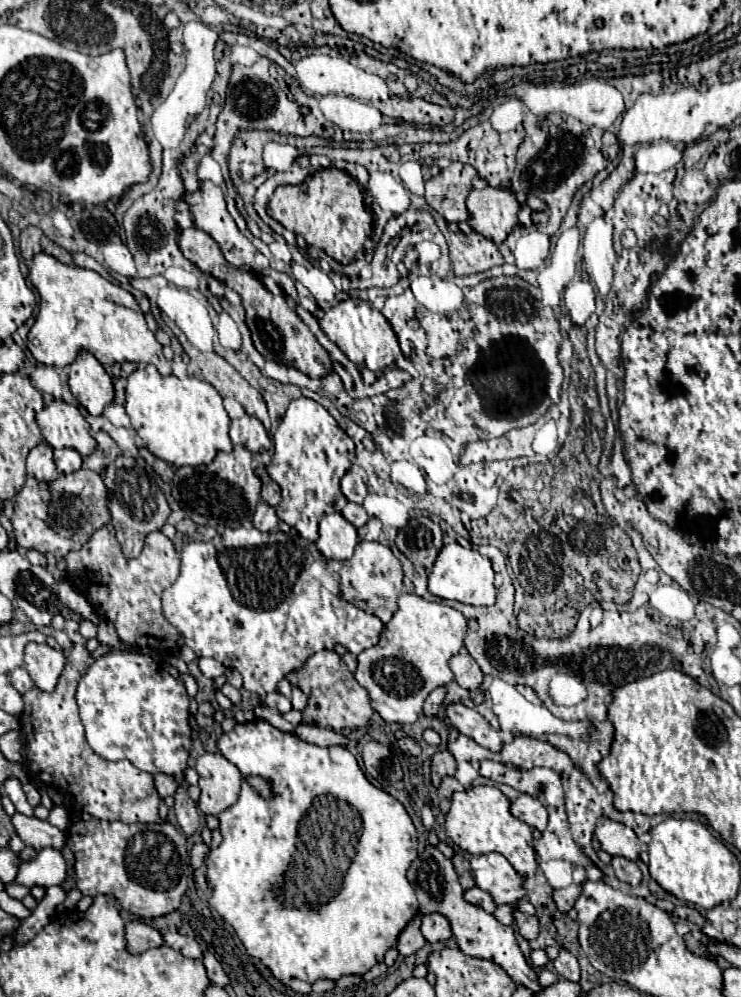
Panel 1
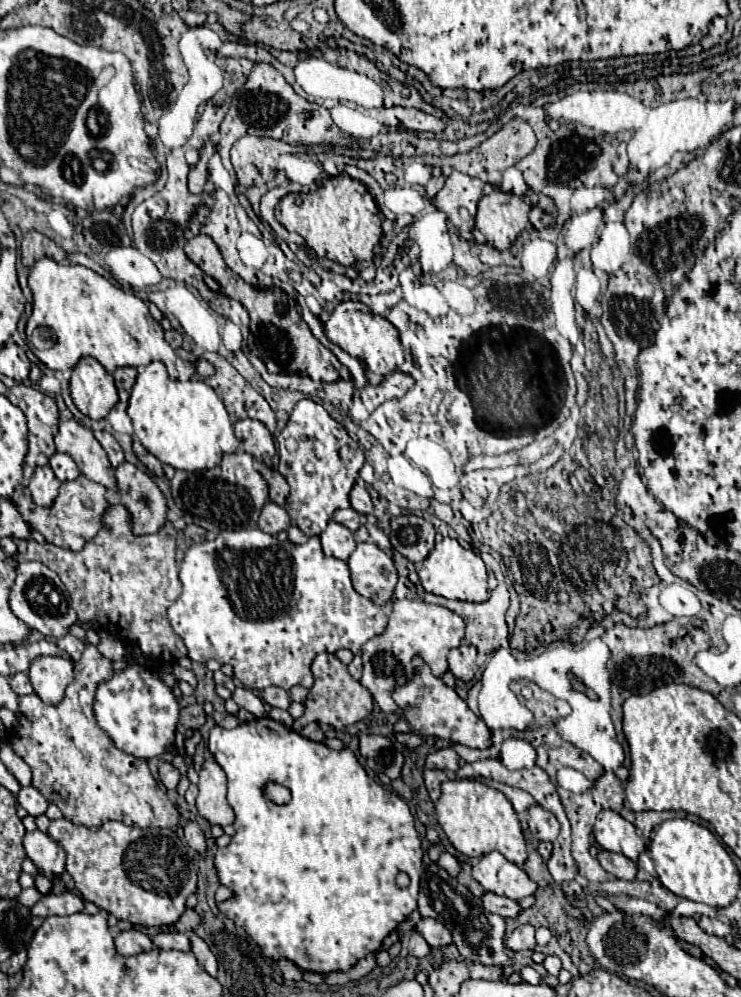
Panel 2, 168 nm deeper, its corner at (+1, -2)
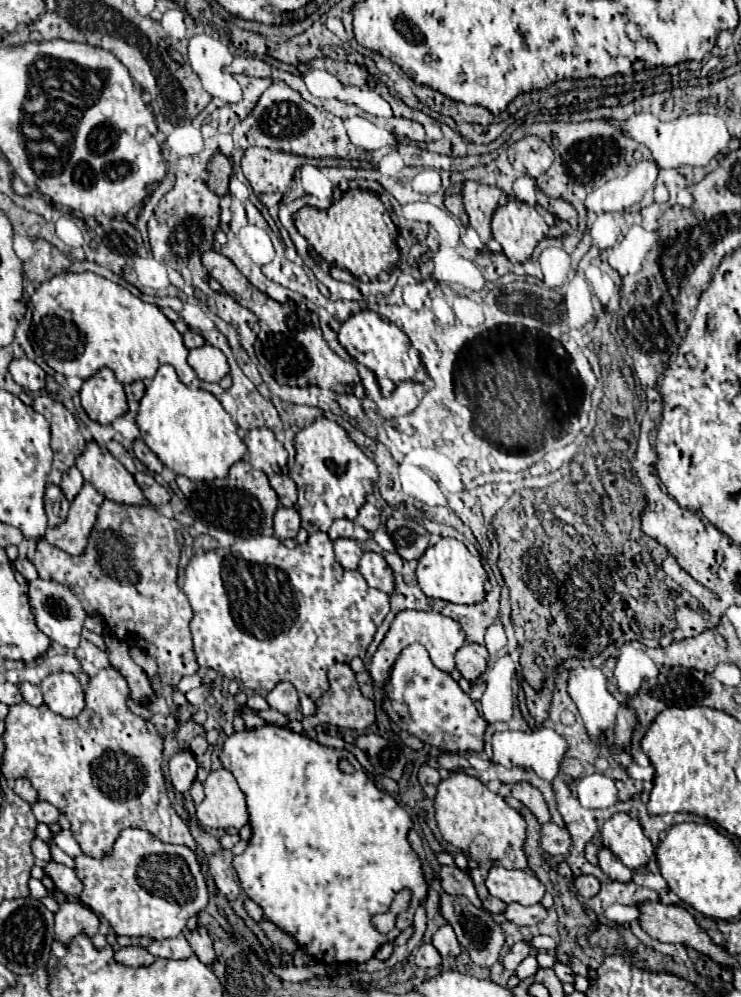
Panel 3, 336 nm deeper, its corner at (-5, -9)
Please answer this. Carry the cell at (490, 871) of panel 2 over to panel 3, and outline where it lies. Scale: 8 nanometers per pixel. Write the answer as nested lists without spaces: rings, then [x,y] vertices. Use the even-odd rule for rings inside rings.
[[[492,866],[486,878],[486,888],[490,896],[500,898],[502,902],[518,902],[524,906],[538,904],[544,896],[544,884],[530,872],[508,870],[502,866]]]

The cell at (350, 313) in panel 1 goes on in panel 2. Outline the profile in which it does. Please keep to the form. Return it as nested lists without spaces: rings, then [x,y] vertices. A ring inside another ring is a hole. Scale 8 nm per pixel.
[[[342,301],[324,323],[324,331],[332,343],[362,361],[372,373],[390,375],[404,362],[404,348],[396,327],[388,319],[372,313],[372,309],[360,301]]]

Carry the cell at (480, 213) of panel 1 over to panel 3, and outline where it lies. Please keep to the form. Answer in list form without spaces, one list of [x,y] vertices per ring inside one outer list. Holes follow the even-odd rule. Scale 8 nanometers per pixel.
[[[510,198],[506,204],[498,206],[492,216],[492,238],[502,246],[502,252],[510,262],[526,262],[536,248],[536,244],[546,236],[548,224],[544,218],[534,210],[534,206]]]

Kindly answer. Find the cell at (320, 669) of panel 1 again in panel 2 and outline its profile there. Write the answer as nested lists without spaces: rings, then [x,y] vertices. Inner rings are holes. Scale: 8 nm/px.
[[[320,653],[312,663],[312,675],[314,675],[314,687],[308,691],[308,697],[304,701],[304,715],[296,719],[292,725],[294,731],[300,731],[304,725],[312,721],[332,725],[334,729],[342,729],[356,721],[366,719],[372,713],[370,691],[350,677],[346,665],[336,655]]]

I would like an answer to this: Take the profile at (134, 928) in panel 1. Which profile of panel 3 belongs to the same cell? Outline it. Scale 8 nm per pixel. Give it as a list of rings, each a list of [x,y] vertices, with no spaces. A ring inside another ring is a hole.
[[[124,946],[116,952],[114,958],[124,966],[148,966],[156,960],[146,948],[140,946]]]

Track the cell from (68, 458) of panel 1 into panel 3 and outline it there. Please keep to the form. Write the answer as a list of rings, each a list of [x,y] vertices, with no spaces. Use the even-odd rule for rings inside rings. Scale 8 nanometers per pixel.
[[[72,466],[72,468],[68,468],[66,472],[64,472],[64,476],[62,476],[62,484],[60,484],[60,488],[62,488],[62,492],[64,492],[64,496],[68,498],[68,500],[72,500],[78,492],[80,492],[80,488],[82,488],[82,484],[84,484],[84,478],[82,478],[82,474],[80,474],[80,470],[76,468],[76,466]]]

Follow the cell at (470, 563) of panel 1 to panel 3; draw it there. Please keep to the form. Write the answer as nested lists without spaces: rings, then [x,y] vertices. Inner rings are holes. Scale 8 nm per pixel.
[[[442,538],[438,544],[430,546],[428,552],[418,560],[416,576],[422,592],[430,598],[440,598],[452,604],[478,604],[486,596],[484,582],[488,576],[480,558],[472,556],[456,538]]]

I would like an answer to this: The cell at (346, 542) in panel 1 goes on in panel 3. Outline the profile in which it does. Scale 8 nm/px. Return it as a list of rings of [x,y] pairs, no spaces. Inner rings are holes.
[[[348,538],[334,540],[334,552],[336,552],[336,560],[344,570],[356,570],[358,560],[362,556],[362,548],[356,540],[348,540]]]

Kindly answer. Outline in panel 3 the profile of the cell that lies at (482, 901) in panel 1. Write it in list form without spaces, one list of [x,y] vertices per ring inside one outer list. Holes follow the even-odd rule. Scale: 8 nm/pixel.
[[[508,904],[502,912],[504,918],[516,926],[532,926],[546,918],[546,908],[542,904],[522,906],[522,904]]]

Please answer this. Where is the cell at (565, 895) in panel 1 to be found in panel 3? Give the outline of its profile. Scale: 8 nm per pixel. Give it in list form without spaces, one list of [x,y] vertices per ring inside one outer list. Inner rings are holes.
[[[578,876],[574,878],[574,890],[582,896],[582,898],[592,898],[594,894],[598,894],[600,890],[600,882],[594,876]]]

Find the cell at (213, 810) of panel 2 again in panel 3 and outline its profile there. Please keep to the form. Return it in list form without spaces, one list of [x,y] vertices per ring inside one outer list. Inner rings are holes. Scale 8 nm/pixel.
[[[218,768],[208,774],[204,782],[204,794],[206,798],[196,808],[200,824],[214,830],[240,830],[244,824],[248,824],[244,794],[226,768]]]

